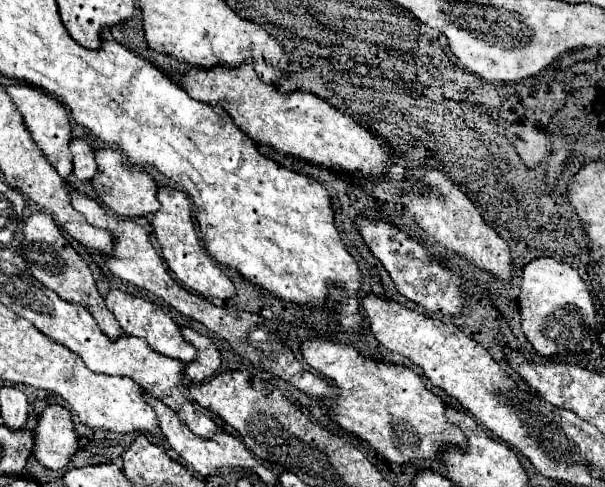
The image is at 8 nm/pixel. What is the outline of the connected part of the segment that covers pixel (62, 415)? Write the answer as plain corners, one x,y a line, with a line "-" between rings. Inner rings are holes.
48,405
38,417
34,457
48,469
64,469
78,449
78,435
70,411
62,405

